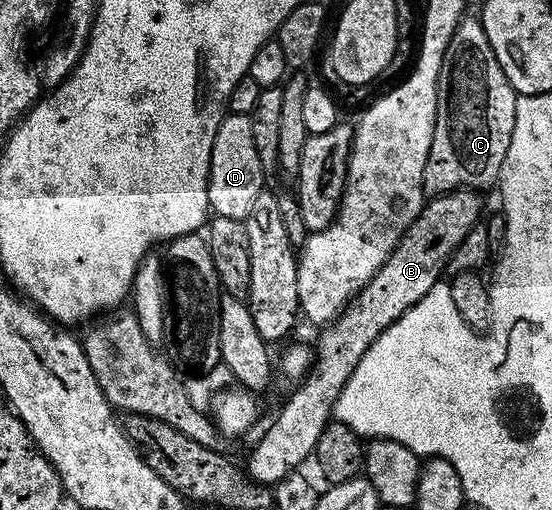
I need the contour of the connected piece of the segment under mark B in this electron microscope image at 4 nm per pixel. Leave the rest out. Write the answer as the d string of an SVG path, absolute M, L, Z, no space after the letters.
M463 189L433 196L404 232L398 248L390 254L384 266L358 290L334 322L321 328L316 358L306 378L287 397L286 404L271 421L266 436L251 449L250 460L244 464L245 474L255 484L275 485L290 472L297 472L302 467L301 463L313 456L320 433L324 433L326 424L331 422L334 403L348 377L352 377L360 357L364 357L372 341L376 341L388 325L416 305L416 301L420 301L432 285L440 282L446 271L446 262L460 241L464 241L470 230L479 226L483 215L482 199L478 195L481 194L477 190Z

